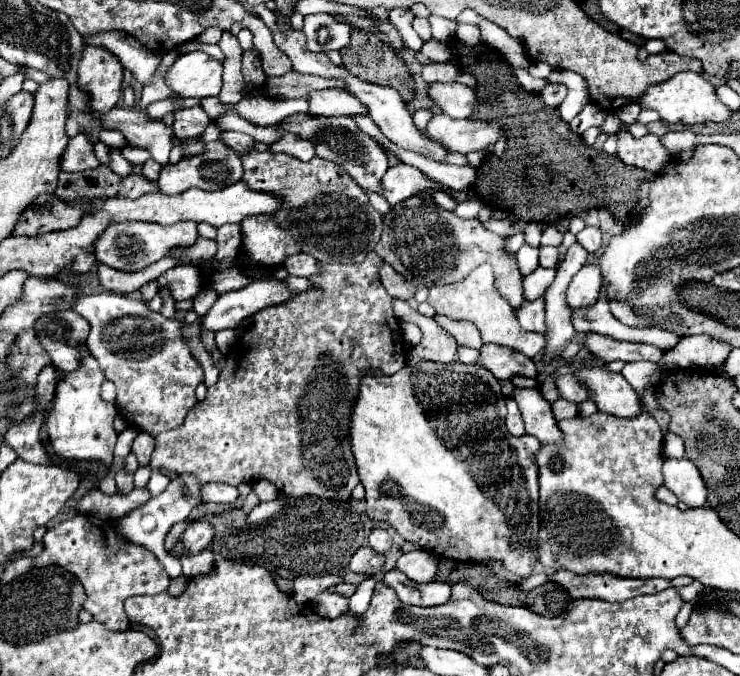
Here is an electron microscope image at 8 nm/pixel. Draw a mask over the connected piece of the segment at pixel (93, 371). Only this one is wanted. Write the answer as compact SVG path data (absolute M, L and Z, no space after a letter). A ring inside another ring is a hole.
M79 344L77 348L81 352L79 368L63 374L55 388L53 408L45 424L49 442L63 460L103 460L107 466L111 466L117 440L117 432L113 428L117 408L113 402L103 402L99 396L99 388L105 376L99 370L97 360L87 350L83 350L83 344Z

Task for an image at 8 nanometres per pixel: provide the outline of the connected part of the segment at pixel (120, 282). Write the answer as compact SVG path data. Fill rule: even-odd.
M161 258L159 262L155 262L155 264L151 264L151 266L143 268L143 270L137 270L137 272L121 272L121 270L109 268L105 264L99 264L97 268L99 268L101 286L107 292L131 294L131 292L137 292L145 282L163 276L173 266L175 266L173 258Z

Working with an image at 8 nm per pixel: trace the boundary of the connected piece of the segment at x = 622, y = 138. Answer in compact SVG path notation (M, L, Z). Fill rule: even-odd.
M623 130L619 132L617 156L625 164L645 168L653 174L663 168L663 162L671 160L671 152L661 144L658 136L648 133L641 138L635 138Z

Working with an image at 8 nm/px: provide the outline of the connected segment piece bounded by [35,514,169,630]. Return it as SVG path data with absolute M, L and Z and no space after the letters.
M77 514L71 520L47 530L43 538L45 550L35 558L35 568L57 564L73 572L85 586L87 600L85 610L93 614L97 622L103 622L109 630L131 628L127 614L123 612L123 602L135 594L157 594L167 590L169 576L159 564L159 560L143 546L127 544L115 532L109 520L93 514Z

